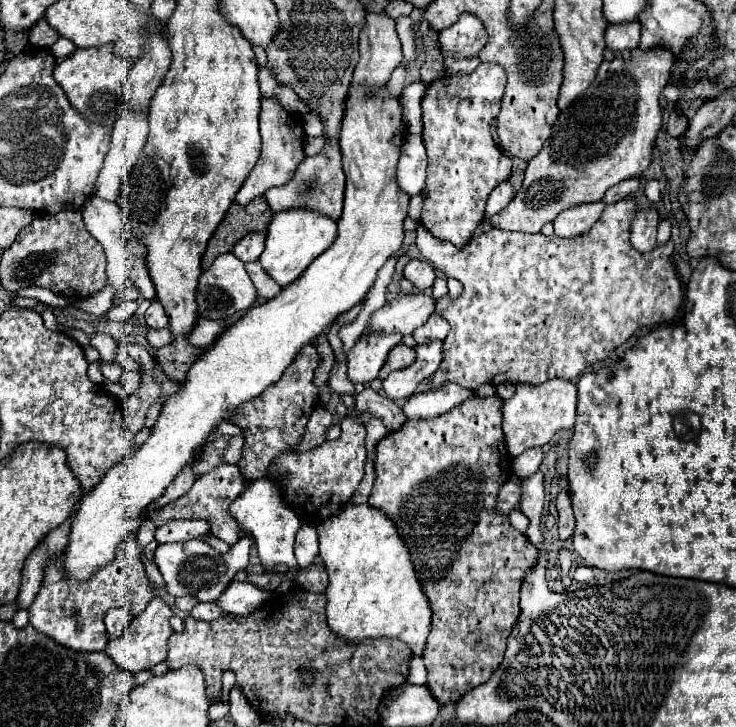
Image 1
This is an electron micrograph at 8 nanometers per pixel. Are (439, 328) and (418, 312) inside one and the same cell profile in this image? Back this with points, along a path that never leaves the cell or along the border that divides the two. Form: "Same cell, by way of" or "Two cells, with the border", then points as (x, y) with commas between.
Two cells, with the border (412, 335), (414, 330), (423, 326), (428, 321), (428, 318), (435, 313)

